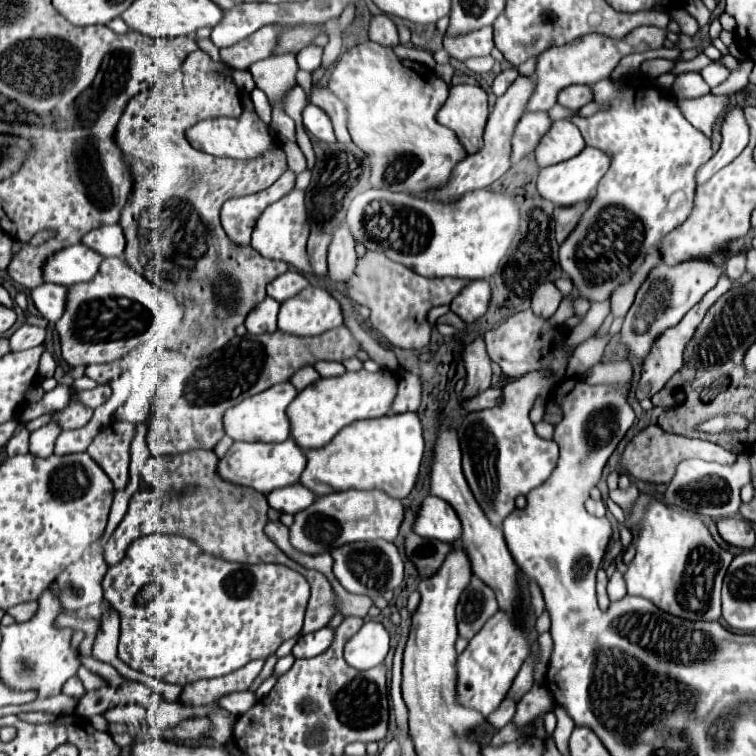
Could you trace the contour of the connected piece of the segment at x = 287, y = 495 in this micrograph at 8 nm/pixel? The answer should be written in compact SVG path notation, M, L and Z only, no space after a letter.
M302 483L288 485L286 489L276 489L268 495L268 503L272 509L278 509L280 513L296 515L302 509L308 509L316 501L316 493L306 489Z

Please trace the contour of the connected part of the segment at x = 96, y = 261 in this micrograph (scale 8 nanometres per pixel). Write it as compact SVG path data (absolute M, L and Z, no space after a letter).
M82 243L66 247L54 253L46 261L44 281L66 285L66 287L82 283L82 281L90 281L94 273L98 273L98 265L102 263L102 259L104 257L100 253L94 253Z

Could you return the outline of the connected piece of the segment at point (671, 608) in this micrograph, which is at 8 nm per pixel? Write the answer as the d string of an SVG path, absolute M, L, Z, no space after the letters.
M638 495L638 499L634 501L634 505L630 507L626 515L626 527L638 533L636 535L636 555L624 573L628 595L646 597L654 605L664 609L666 613L690 619L690 621L720 619L720 587L722 587L722 579L734 555L732 551L722 549L712 539L706 523L696 513L682 513L674 509L674 505L656 501L652 495Z

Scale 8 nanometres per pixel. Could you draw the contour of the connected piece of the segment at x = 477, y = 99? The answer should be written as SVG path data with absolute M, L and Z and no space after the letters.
M452 85L450 95L436 115L436 121L452 129L466 153L482 147L482 133L488 119L488 95L478 85Z

